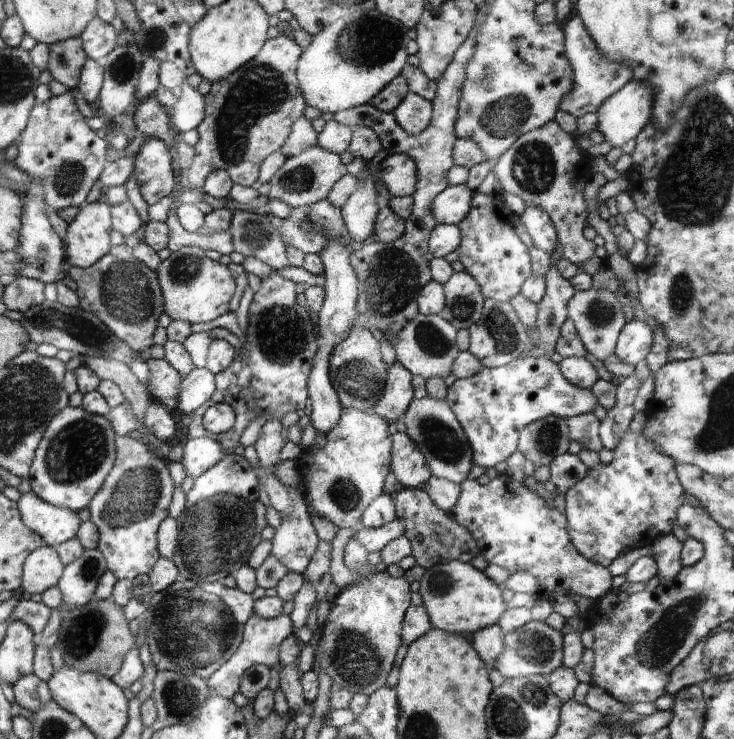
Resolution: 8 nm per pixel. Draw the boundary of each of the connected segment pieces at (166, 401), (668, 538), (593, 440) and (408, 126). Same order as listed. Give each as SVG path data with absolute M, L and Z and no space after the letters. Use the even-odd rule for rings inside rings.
M151 356L146 360L149 374L146 384L150 395L156 402L173 409L179 406L179 394L182 377L166 359L156 359Z
M670 533L656 540L656 544L652 544L650 549L650 556L657 564L660 584L664 586L664 584L672 583L683 567L681 563L683 542Z
M594 413L570 417L567 419L567 424L571 440L580 442L583 450L599 453L604 448L599 435L600 422Z
M409 91L404 100L393 110L393 113L396 122L405 132L416 136L430 124L433 104Z

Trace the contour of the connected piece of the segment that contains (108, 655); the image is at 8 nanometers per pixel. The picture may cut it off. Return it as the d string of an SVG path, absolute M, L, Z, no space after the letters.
M93 598L81 607L70 606L62 615L62 624L58 630L55 647L62 654L65 666L82 670L82 672L98 672L111 679L118 674L126 653L134 646L134 636L128 628L124 610L110 600Z

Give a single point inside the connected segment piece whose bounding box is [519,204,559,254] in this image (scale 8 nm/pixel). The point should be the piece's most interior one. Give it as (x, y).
(537, 222)

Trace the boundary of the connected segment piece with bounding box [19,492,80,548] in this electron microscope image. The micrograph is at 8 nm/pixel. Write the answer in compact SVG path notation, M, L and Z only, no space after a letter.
M38 493L25 494L19 500L24 522L33 528L51 547L59 547L70 538L77 538L78 516L53 504L48 504Z

